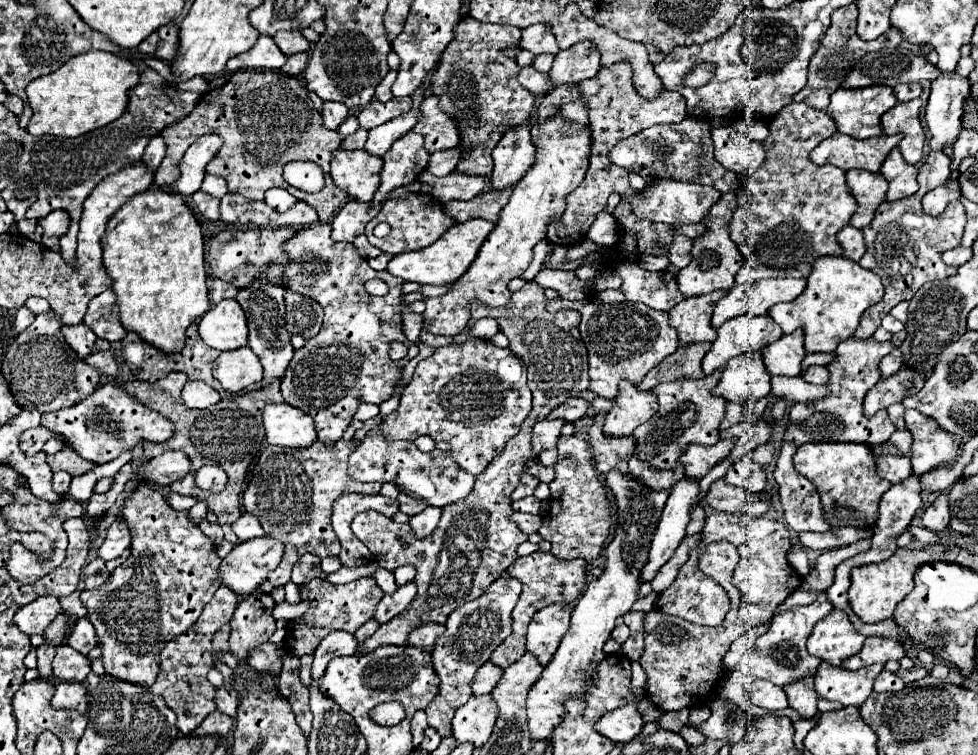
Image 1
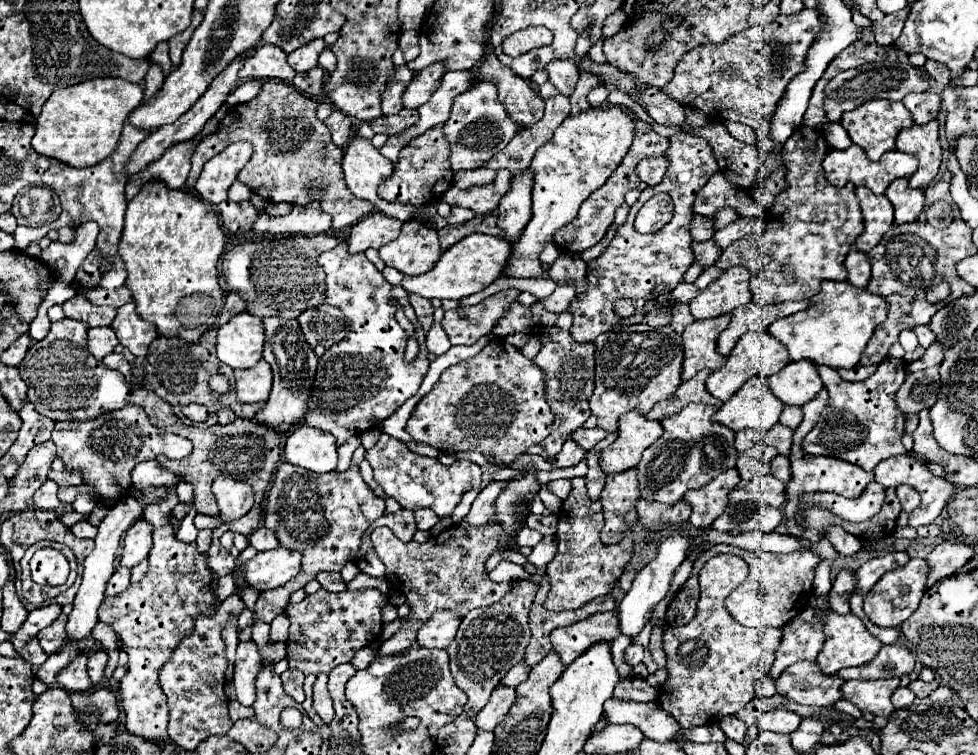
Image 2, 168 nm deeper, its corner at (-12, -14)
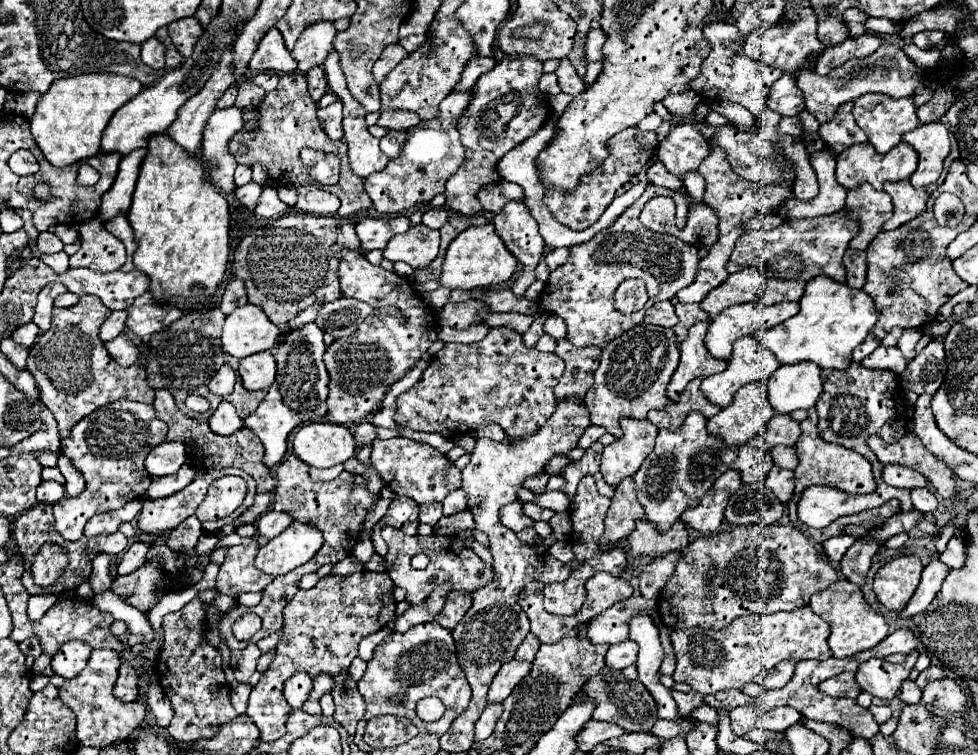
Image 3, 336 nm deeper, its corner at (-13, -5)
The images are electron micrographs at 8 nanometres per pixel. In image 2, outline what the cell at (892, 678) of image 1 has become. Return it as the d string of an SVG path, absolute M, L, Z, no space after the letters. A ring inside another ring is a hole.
M896 688L896 692L892 694L892 704L896 706L896 708L908 708L912 702L914 702L914 692L910 690L910 688Z

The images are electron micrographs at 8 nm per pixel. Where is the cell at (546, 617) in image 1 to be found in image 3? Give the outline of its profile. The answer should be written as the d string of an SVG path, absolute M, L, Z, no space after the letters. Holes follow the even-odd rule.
M633 595L625 601L615 603L607 611L603 611L599 617L591 619L587 627L587 635L591 643L621 643L629 639L627 621L631 621L639 611L647 611L647 615L655 615L655 601L645 599L643 595Z

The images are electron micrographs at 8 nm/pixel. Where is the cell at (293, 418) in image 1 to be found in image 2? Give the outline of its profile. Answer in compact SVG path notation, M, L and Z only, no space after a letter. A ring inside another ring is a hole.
M300 426L288 434L284 444L284 458L294 466L324 474L336 468L336 442L332 434L318 428Z

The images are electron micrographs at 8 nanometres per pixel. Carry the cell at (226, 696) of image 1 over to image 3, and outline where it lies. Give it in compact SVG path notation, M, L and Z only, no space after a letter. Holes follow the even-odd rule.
M239 683L239 685L231 691L231 705L235 707L237 713L245 713L245 711L247 711L249 693L251 693L251 685L249 685L249 683Z

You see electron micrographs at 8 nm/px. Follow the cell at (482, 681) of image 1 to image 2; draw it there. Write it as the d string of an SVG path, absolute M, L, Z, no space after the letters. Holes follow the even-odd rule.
M520 662L520 664L516 664L514 668L510 668L510 672L508 672L508 674L502 678L500 686L516 688L518 684L522 684L522 682L528 678L528 672L530 672L530 668L528 668L524 662Z

